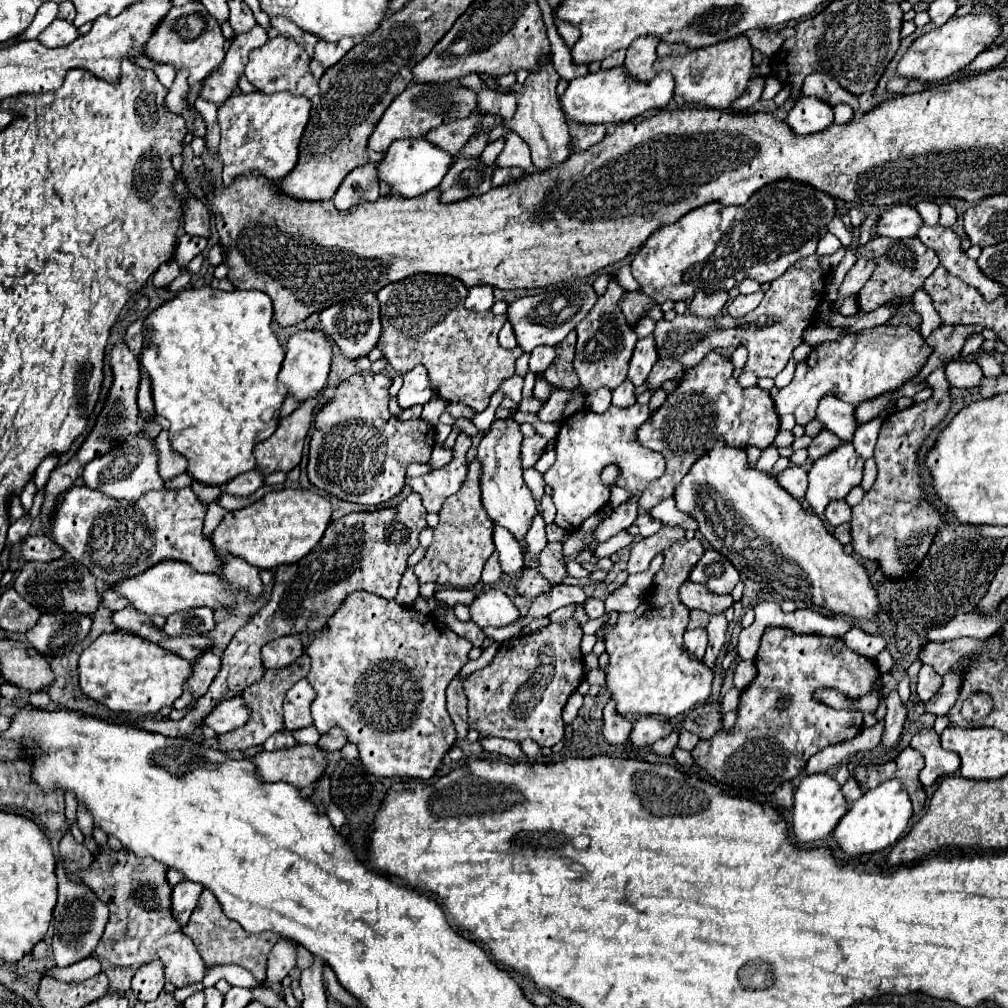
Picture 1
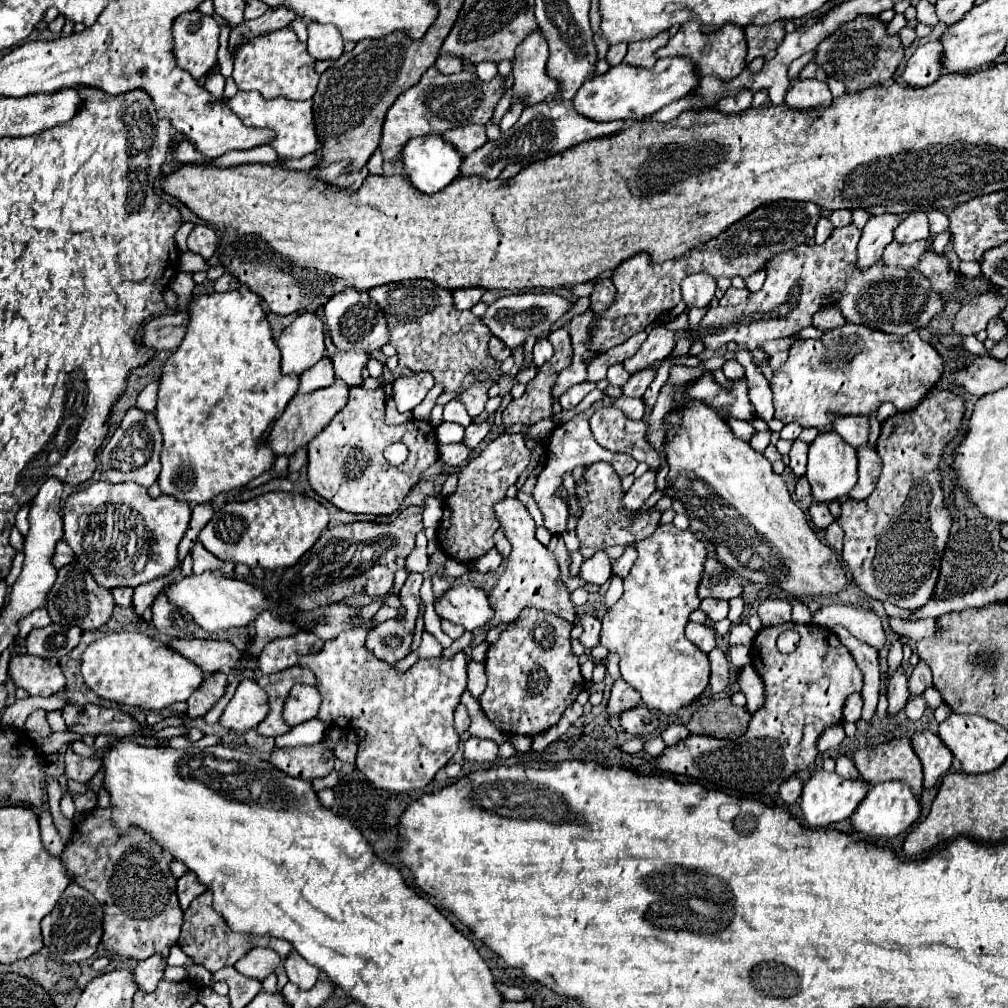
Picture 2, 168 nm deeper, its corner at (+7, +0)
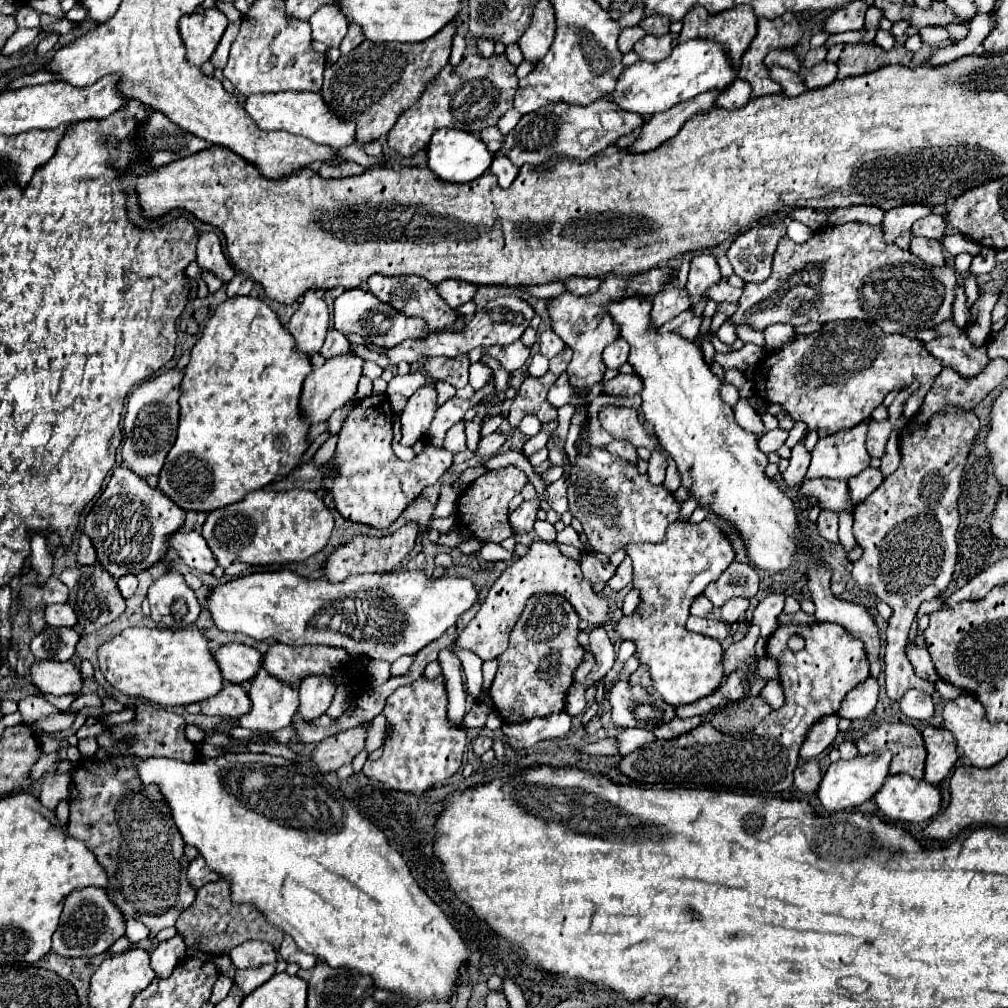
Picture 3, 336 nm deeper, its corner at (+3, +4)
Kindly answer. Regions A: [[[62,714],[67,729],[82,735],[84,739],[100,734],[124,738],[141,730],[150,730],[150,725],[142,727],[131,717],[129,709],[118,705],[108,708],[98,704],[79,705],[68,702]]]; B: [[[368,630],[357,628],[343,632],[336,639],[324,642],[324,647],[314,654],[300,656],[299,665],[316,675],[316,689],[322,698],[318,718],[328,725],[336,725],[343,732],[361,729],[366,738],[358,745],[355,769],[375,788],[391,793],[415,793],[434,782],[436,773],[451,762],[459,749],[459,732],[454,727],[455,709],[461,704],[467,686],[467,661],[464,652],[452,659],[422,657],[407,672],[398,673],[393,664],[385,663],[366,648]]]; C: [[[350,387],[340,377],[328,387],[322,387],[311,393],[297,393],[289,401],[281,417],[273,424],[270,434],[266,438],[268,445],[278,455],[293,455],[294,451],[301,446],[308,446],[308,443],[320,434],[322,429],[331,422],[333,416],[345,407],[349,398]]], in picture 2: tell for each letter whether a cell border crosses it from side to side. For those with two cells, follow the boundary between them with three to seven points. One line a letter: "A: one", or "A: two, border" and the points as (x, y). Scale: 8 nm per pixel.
A: one
B: one
C: one

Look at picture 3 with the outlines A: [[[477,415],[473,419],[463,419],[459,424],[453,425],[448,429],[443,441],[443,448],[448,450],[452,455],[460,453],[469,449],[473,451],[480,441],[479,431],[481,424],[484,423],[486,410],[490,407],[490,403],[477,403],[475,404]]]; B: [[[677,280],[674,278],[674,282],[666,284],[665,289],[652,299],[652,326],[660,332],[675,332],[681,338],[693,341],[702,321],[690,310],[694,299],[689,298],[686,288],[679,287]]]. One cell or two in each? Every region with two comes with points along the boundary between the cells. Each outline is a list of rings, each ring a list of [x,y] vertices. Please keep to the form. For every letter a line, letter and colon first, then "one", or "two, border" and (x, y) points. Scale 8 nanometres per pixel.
A: two, border (462, 421), (465, 444), (468, 448)
B: two, border (689, 310), (683, 310), (665, 322), (659, 330)

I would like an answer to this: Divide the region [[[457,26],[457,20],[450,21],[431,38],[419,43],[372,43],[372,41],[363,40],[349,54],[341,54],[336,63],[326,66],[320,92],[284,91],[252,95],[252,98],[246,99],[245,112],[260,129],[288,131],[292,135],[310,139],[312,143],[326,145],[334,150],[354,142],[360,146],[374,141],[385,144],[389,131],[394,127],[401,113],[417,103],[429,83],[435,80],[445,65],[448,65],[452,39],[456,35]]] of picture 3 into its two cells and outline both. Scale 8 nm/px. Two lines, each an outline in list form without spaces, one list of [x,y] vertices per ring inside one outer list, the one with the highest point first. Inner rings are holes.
[[[457,20],[450,21],[431,38],[419,43],[363,40],[349,54],[341,54],[336,63],[326,66],[320,95],[335,116],[354,124],[356,143],[360,146],[374,141],[385,144],[401,113],[417,103],[429,83],[448,65],[457,26]]]
[[[277,92],[273,94],[257,94],[247,98],[245,112],[260,129],[283,130],[292,135],[310,139],[312,143],[326,145],[337,150],[355,142],[356,128],[353,123],[345,122],[335,116],[325,104],[320,92]]]

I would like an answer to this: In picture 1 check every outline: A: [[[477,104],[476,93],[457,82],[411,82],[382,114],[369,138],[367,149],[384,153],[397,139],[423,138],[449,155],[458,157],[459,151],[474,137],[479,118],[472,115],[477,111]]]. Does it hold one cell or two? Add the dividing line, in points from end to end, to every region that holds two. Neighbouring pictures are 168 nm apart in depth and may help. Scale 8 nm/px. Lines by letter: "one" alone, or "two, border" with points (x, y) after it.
A: two, border (472, 116), (440, 123), (432, 128), (423, 138)

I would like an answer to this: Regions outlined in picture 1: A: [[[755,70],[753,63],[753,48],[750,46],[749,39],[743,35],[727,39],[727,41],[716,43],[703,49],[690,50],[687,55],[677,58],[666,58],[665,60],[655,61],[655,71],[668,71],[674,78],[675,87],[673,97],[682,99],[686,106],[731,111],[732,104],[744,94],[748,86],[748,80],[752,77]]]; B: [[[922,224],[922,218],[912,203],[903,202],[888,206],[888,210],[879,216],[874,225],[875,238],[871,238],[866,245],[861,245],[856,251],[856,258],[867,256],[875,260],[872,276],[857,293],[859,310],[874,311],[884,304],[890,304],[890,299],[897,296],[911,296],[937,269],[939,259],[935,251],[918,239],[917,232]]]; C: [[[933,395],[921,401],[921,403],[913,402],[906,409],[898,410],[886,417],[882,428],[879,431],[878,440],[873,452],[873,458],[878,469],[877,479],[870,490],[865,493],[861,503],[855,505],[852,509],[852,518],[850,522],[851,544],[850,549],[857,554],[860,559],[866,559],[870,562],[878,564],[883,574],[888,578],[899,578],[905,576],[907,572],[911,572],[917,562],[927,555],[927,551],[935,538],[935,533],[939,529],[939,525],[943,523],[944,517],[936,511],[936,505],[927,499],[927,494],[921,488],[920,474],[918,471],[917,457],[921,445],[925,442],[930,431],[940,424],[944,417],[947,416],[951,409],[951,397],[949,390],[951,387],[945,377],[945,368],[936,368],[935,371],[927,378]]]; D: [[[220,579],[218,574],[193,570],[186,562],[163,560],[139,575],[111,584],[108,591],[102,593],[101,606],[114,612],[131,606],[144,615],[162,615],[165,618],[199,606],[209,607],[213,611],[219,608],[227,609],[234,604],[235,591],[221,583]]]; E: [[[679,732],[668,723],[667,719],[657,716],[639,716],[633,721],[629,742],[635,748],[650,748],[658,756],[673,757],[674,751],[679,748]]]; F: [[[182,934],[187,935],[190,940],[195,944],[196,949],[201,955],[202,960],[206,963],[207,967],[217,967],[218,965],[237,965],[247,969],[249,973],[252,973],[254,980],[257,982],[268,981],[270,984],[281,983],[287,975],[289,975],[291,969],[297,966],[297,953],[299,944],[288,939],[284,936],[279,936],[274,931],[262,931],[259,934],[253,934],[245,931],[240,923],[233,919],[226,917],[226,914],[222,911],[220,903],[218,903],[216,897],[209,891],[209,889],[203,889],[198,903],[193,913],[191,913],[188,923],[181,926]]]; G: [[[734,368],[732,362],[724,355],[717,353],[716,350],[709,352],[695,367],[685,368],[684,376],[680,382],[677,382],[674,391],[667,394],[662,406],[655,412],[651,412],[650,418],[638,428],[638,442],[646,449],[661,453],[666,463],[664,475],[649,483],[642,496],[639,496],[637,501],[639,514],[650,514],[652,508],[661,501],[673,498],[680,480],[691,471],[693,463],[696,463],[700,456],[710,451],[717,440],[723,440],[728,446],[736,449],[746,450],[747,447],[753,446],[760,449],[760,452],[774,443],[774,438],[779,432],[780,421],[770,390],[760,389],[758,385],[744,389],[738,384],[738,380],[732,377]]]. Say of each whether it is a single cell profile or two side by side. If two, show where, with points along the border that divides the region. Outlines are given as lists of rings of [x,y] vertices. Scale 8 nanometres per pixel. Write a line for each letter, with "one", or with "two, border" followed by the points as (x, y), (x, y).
A: one
B: two, border (875, 236), (892, 238), (916, 236)
C: one
D: two, border (109, 589), (122, 595), (129, 605)
E: two, border (675, 729), (663, 738), (656, 740), (650, 747)
F: two, border (280, 937), (267, 954), (266, 980)
G: one

